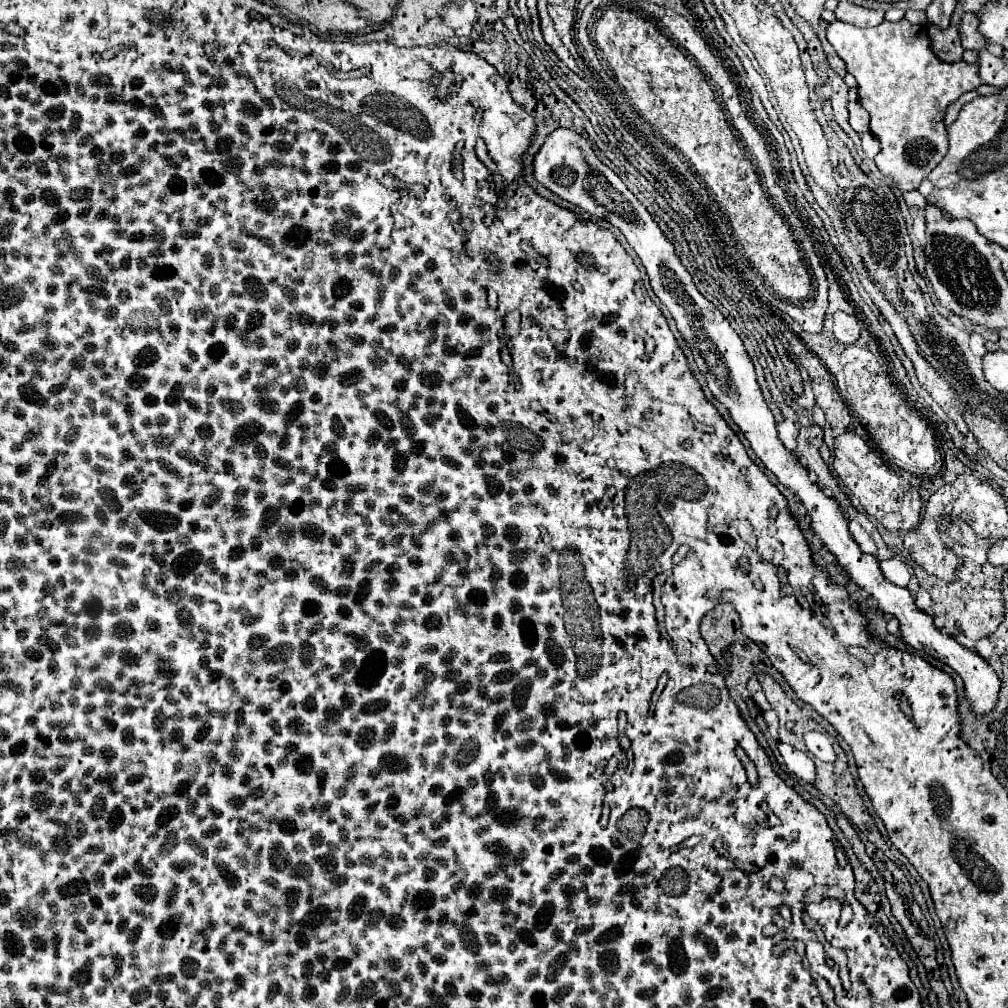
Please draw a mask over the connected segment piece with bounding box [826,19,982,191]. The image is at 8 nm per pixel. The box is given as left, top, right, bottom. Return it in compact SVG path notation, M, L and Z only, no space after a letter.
M906 19L898 23L884 21L872 29L834 21L826 29L826 37L846 63L846 71L860 71L866 79L858 83L858 95L862 107L870 113L870 131L882 145L882 151L874 157L878 169L894 177L900 189L918 189L948 151L944 127L946 107L982 83L978 65L968 65L966 61L944 63L936 59L926 27L912 25Z

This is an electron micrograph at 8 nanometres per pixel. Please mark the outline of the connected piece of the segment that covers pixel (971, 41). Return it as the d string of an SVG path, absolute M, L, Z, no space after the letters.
M964 13L962 25L960 25L960 41L962 41L964 49L980 53L980 51L986 49L986 41L982 41L980 33L976 31L976 25L978 25L976 15L974 13Z

